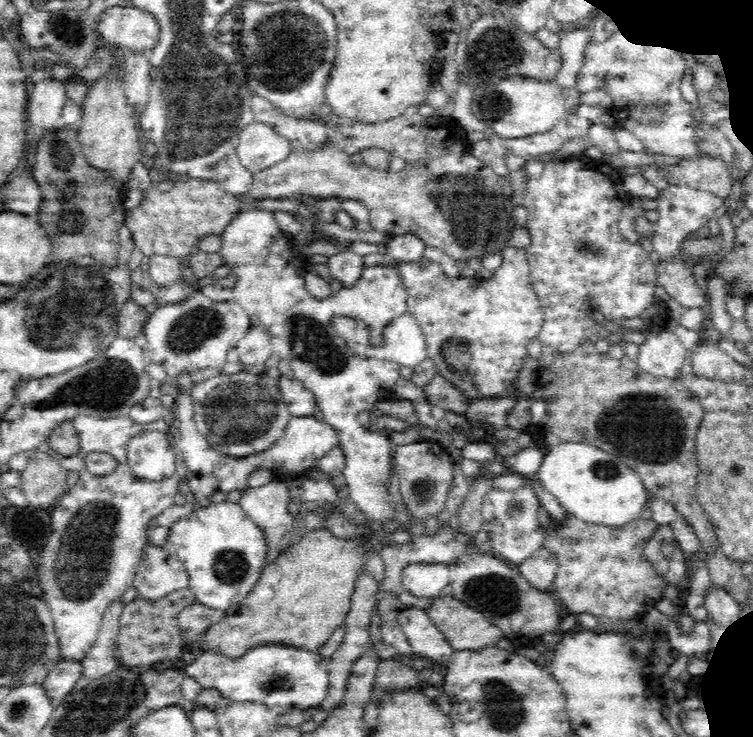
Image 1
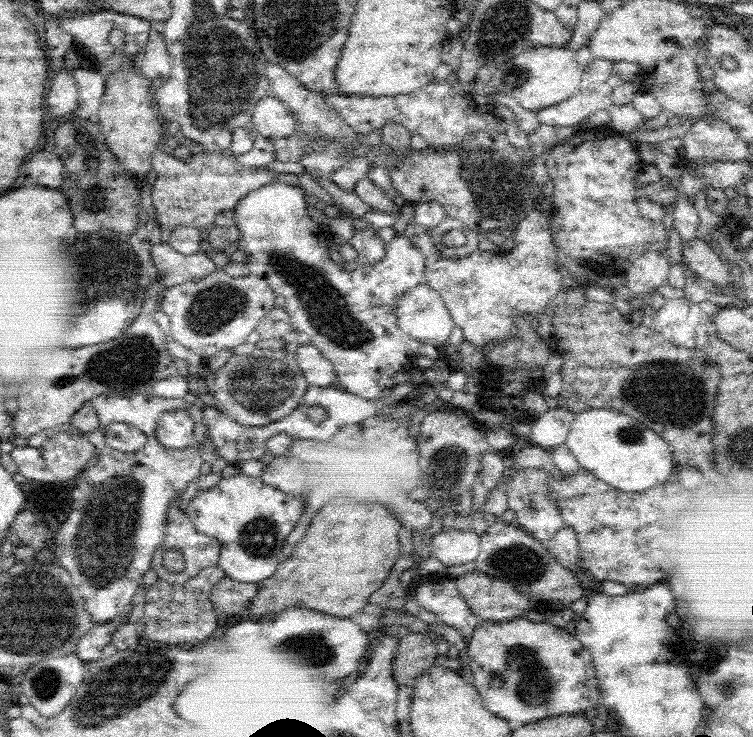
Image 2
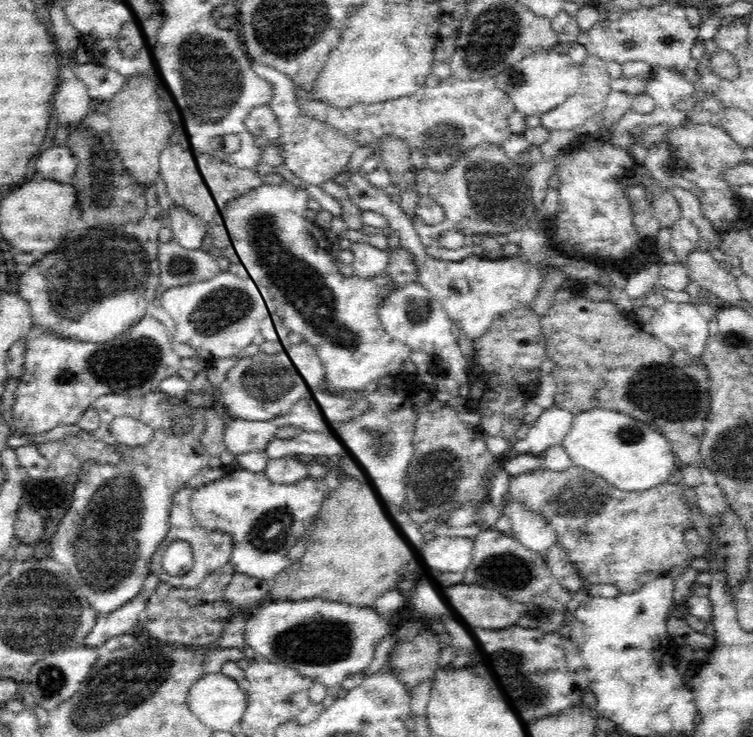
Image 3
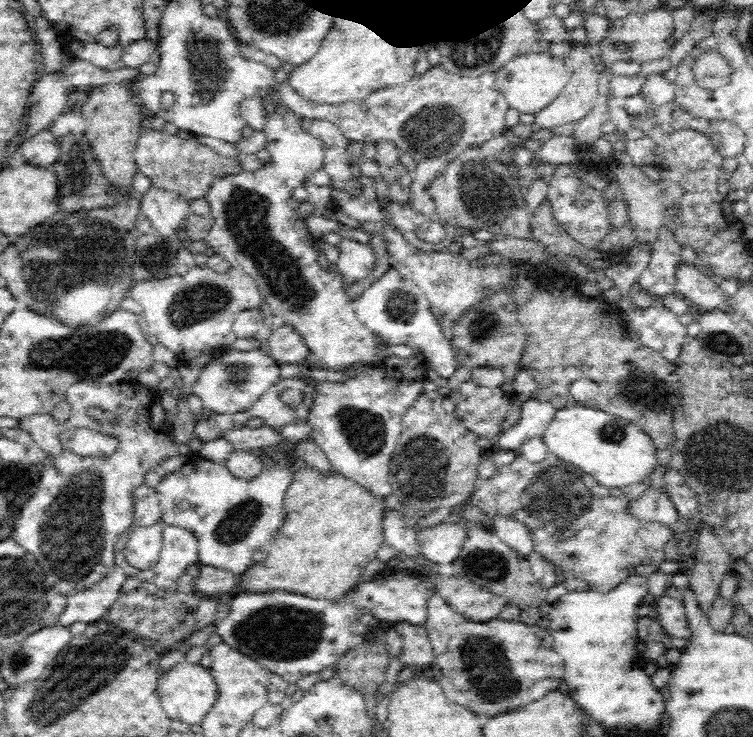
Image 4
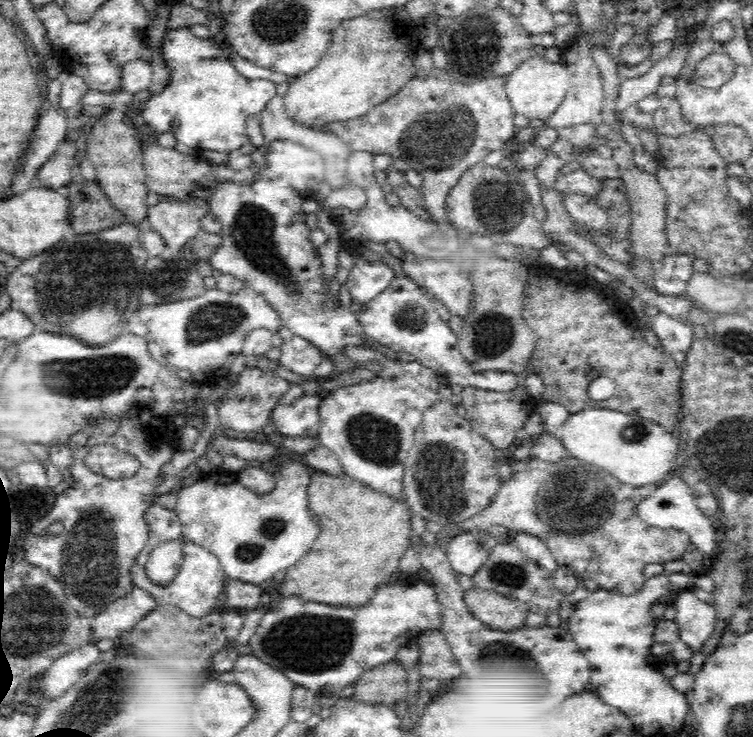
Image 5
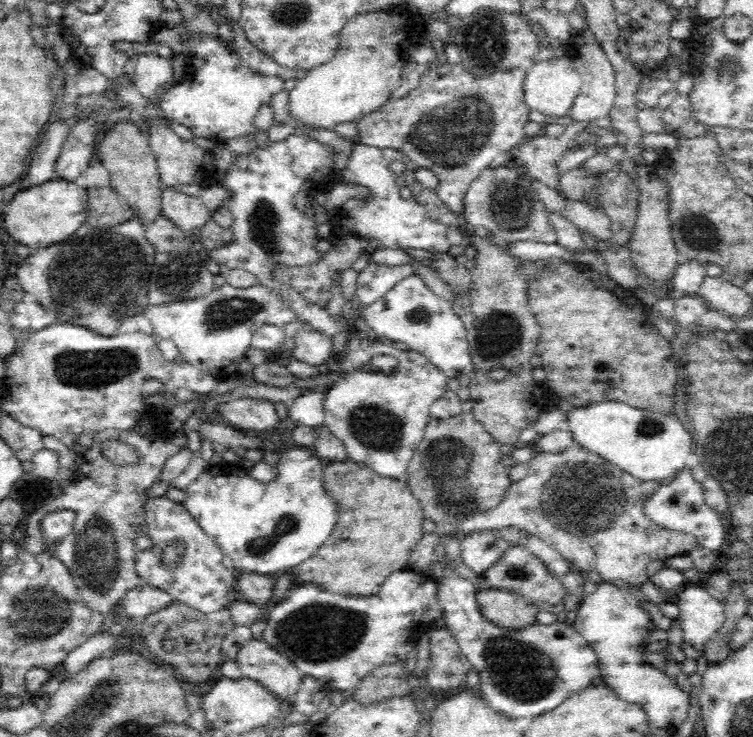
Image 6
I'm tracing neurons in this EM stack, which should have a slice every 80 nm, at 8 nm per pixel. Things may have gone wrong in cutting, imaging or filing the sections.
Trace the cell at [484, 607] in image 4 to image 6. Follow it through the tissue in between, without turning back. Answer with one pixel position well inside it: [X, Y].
[510, 612]

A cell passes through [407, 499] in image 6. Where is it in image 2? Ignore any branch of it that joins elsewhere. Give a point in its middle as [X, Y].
[350, 545]

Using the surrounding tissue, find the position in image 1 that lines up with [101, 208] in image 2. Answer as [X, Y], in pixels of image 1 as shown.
[81, 232]

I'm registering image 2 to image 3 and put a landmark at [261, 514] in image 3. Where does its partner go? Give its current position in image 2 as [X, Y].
[253, 518]

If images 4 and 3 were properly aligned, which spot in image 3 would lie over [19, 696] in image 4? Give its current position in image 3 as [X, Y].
[54, 711]

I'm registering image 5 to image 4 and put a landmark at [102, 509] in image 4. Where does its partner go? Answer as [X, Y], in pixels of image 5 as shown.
[121, 530]

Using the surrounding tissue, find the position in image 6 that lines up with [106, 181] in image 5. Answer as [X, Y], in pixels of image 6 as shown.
[117, 173]

